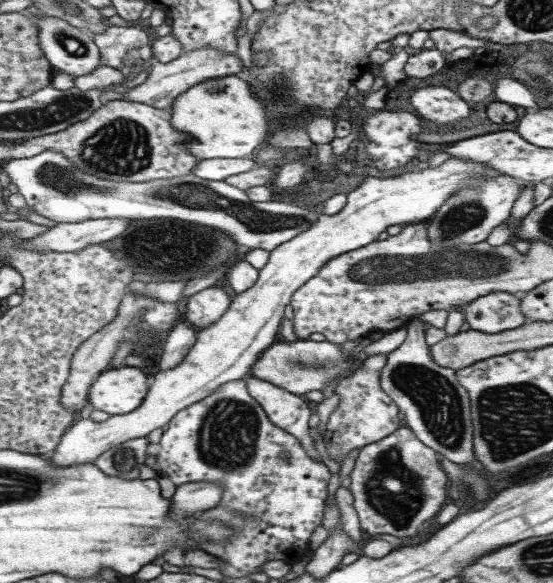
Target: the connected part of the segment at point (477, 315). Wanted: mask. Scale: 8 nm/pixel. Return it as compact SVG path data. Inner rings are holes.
M497 291L471 301L463 311L470 329L497 333L528 324L530 321L521 312L523 295L524 292L513 294Z

